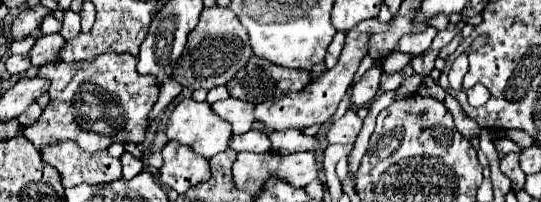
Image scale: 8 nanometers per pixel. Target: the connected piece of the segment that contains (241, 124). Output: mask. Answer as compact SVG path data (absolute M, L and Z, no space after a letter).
M227 98L211 104L213 112L233 126L233 134L245 134L253 128L253 106L249 102Z

